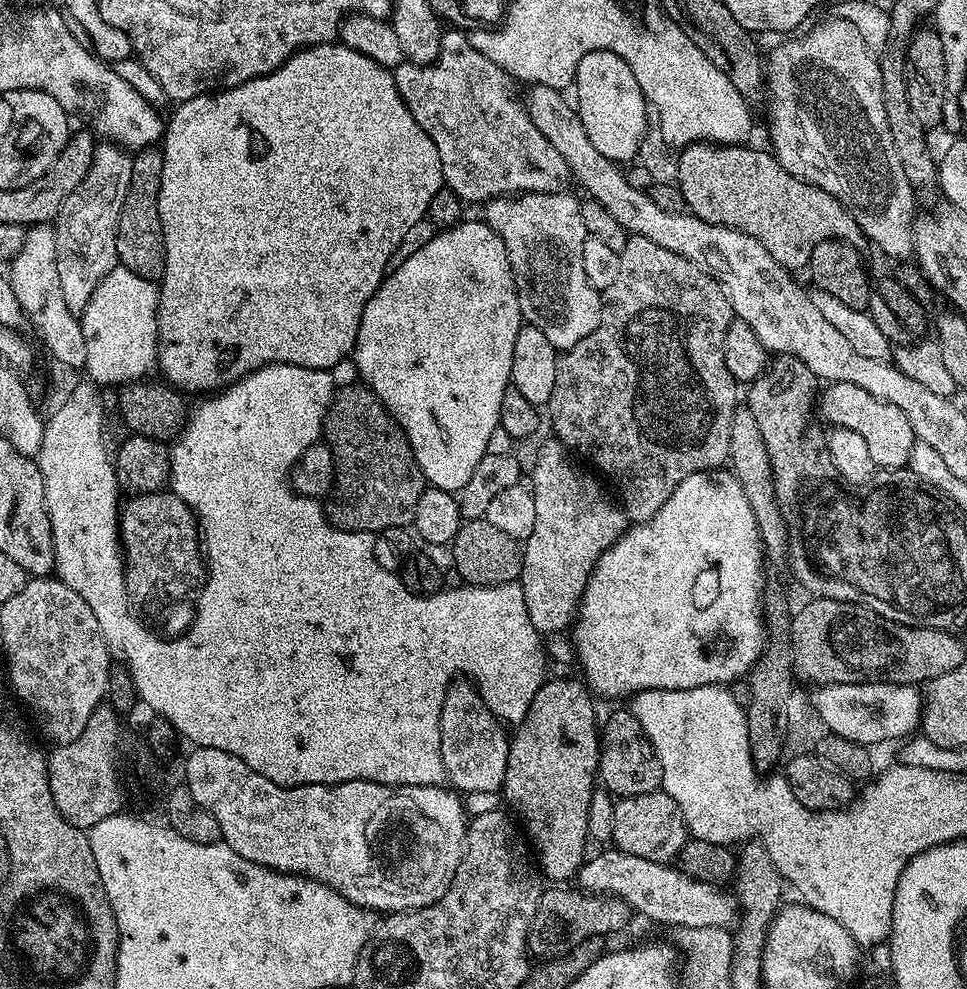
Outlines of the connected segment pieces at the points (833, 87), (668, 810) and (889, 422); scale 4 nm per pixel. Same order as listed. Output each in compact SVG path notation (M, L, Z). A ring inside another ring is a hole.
M829 18L821 24L816 24L805 36L801 34L793 35L785 44L780 44L772 53L766 56L766 96L768 92L768 136L772 139L770 145L776 161L783 166L787 172L794 174L800 180L810 182L826 194L830 194L839 204L843 204L852 213L853 220L858 222L863 239L869 240L872 244L877 244L888 256L908 256L914 252L912 242L912 229L914 227L914 211L916 206L917 193L911 182L907 180L903 173L902 165L898 160L897 151L894 150L893 139L890 136L890 127L886 118L885 107L882 102L882 74L880 73L880 61L874 55L873 49L862 42L862 34L855 26L850 26L850 22Z
M657 790L641 796L620 798L615 803L612 836L616 839L615 847L619 851L659 864L672 864L679 857L690 839L690 833L682 818L682 810L678 810L678 802L674 802L674 798L670 798L663 790Z
M850 382L829 383L825 388L828 389L818 396L818 412L820 408L821 414L828 416L829 425L860 434L877 469L900 467L903 469L909 463L917 439L904 412L898 410L896 406L890 406L866 394L862 386L850 386Z

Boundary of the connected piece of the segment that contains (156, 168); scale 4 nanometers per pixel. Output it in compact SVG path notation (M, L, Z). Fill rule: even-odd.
M149 146L132 156L130 186L126 190L126 202L122 206L122 214L118 218L116 231L117 261L134 274L153 282L163 277L166 266L164 235L158 214L158 190L163 161L164 153L156 146Z

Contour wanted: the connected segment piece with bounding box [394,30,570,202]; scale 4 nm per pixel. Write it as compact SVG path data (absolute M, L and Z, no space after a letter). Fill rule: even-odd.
M448 31L441 35L440 53L435 64L401 62L394 68L396 89L404 105L410 114L414 114L414 122L418 122L434 146L438 146L445 185L464 202L484 202L489 198L516 193L561 191L565 187L564 179L570 176L568 163L562 154L558 154L558 150L554 150L554 146L550 146L546 134L530 122L530 114L512 89L513 77L490 62L490 58L474 50L463 31Z

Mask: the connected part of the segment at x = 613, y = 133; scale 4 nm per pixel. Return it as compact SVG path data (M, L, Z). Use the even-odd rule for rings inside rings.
M594 50L586 54L576 64L576 78L574 89L576 88L576 100L574 107L578 118L582 122L582 130L586 130L586 138L594 144L594 150L602 154L606 159L613 162L620 160L631 161L636 148L632 144L640 144L644 140L644 131L650 124L650 108L646 103L642 90L638 86L638 78L634 78L634 70L631 64L626 63L618 54L607 52L606 50Z

